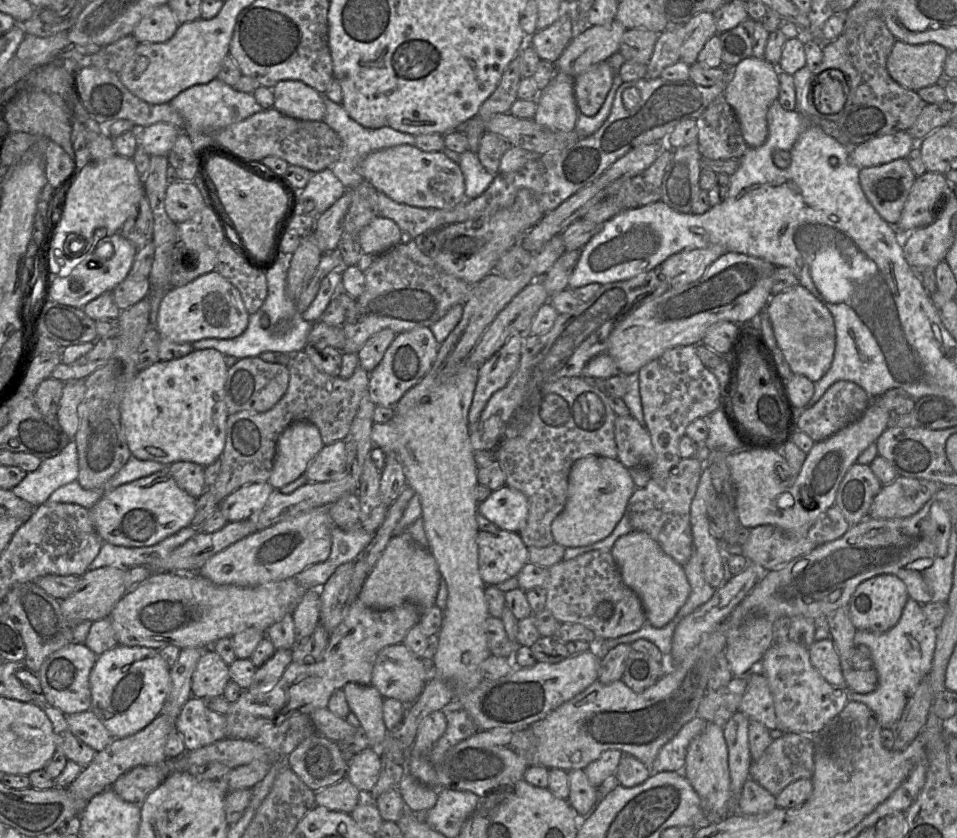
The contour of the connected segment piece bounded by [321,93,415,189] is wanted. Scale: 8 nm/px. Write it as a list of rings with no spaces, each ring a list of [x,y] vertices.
[[[321,93],[321,97],[326,106],[326,114],[323,122],[330,126],[339,135],[343,142],[343,148],[339,160],[333,163],[329,169],[346,189],[355,188],[364,182],[364,178],[358,173],[358,165],[368,154],[403,144],[414,146],[415,136],[412,134],[402,133],[390,127],[382,127],[378,129],[365,128],[348,115],[342,104],[336,104],[324,93]]]

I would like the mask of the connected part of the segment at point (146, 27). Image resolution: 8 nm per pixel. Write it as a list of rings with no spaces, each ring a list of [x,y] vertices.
[[[167,5],[156,7],[134,28],[132,35],[139,43],[162,43],[170,40],[176,33],[179,22]]]

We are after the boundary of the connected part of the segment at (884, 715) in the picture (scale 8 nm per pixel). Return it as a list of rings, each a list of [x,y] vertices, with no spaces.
[[[909,599],[897,624],[883,633],[856,630],[855,646],[870,648],[873,669],[878,675],[877,688],[868,694],[849,692],[850,701],[868,706],[876,715],[882,728],[892,729],[900,720],[909,698],[930,673],[936,649],[938,630],[929,625],[922,605]]]

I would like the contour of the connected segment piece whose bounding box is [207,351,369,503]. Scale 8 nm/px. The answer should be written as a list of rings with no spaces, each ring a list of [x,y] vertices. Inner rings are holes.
[[[304,351],[286,353],[290,362],[288,388],[282,398],[268,411],[244,410],[228,415],[226,444],[221,454],[221,470],[216,482],[207,487],[221,503],[240,487],[267,482],[276,454],[277,440],[291,423],[299,420],[315,424],[324,445],[344,440],[350,431],[361,399],[368,394],[369,372],[360,365],[348,379],[330,376],[318,370]]]

